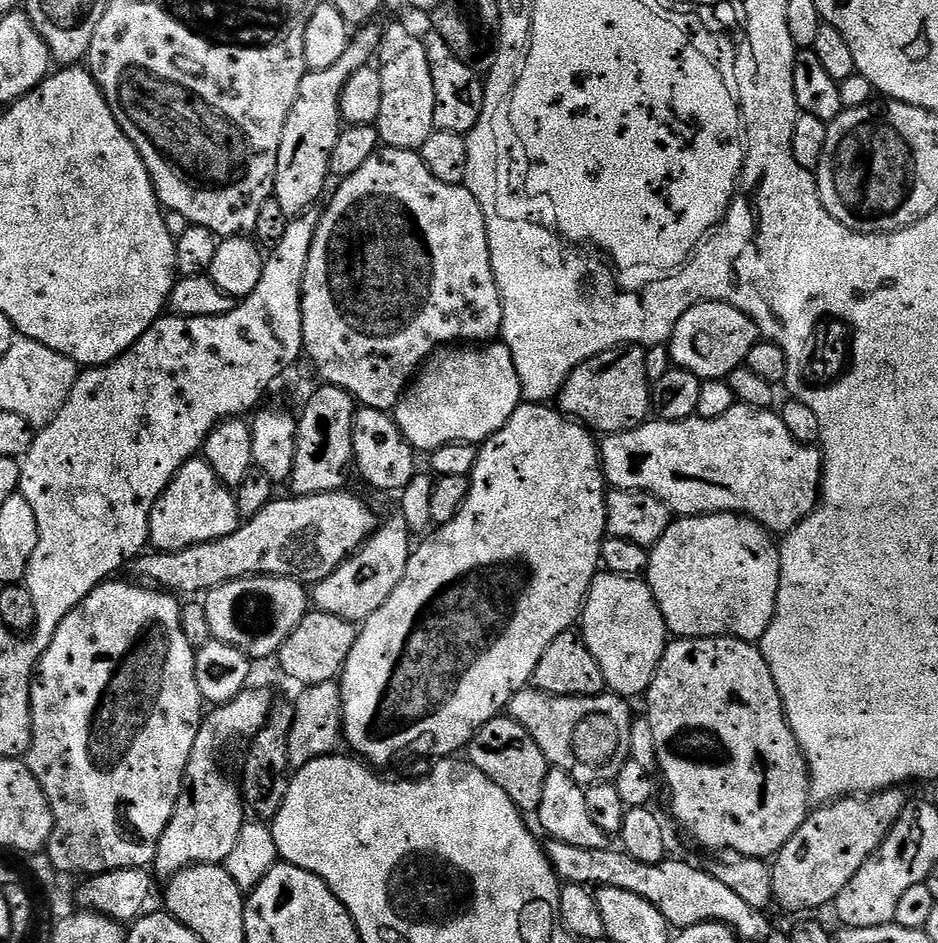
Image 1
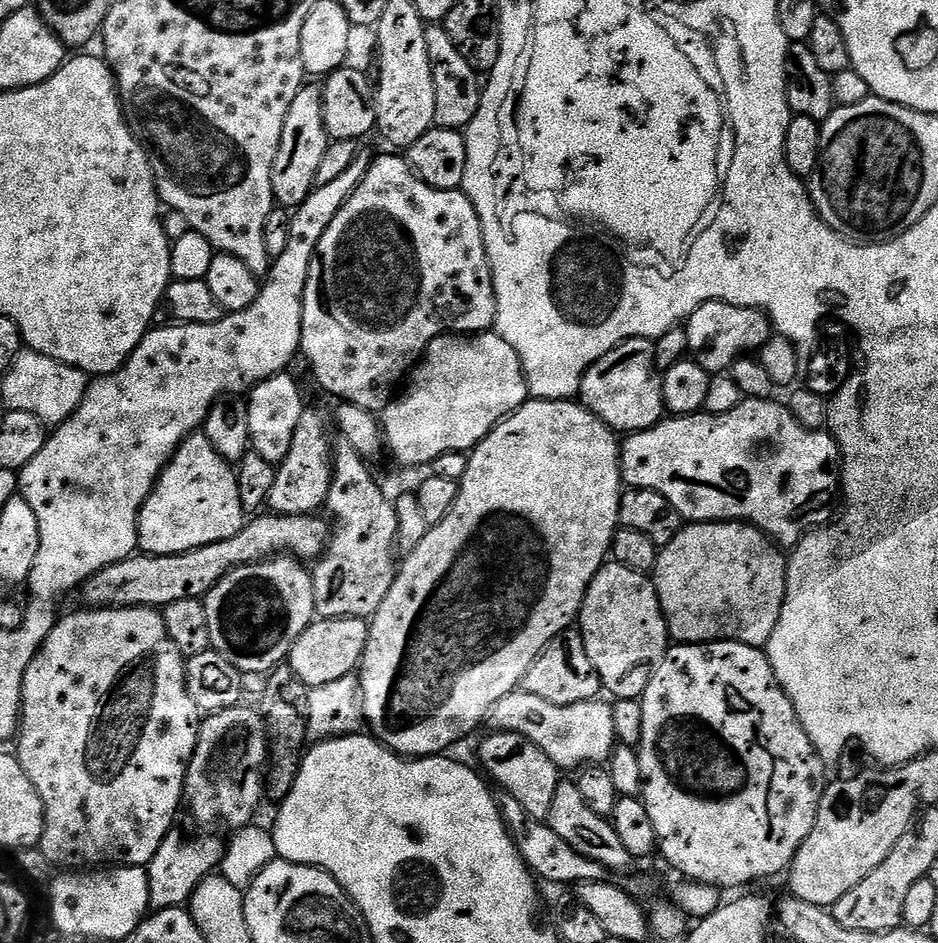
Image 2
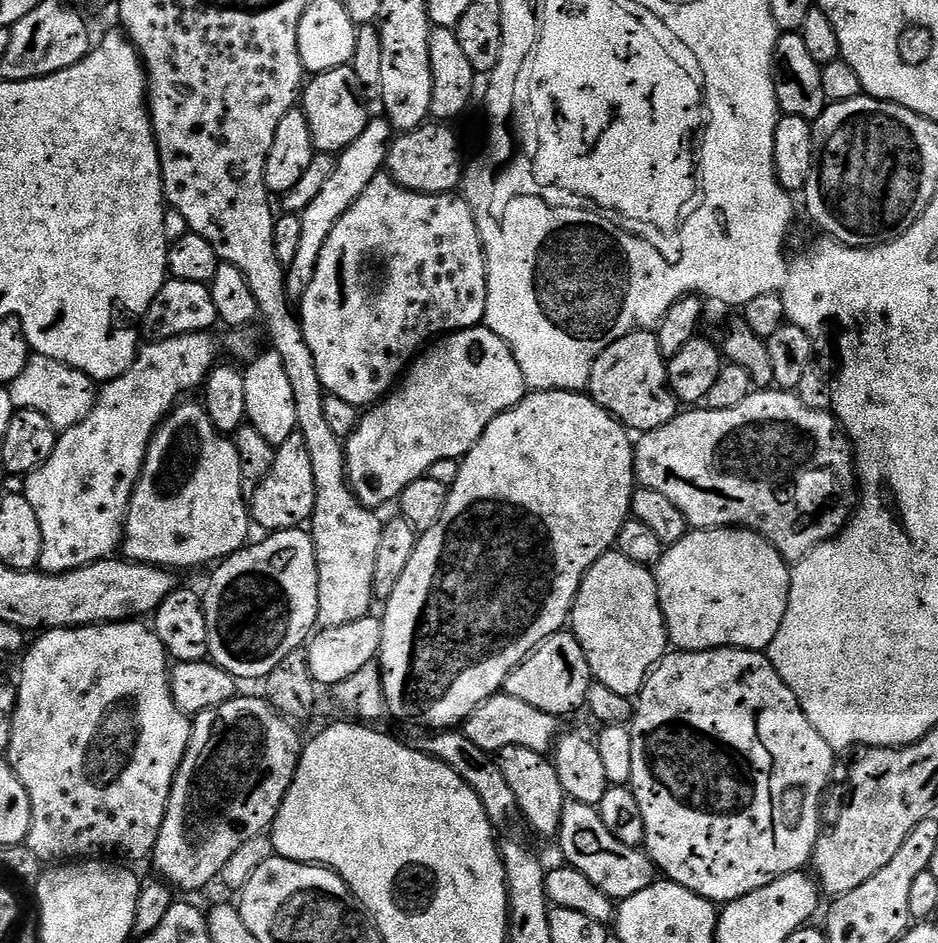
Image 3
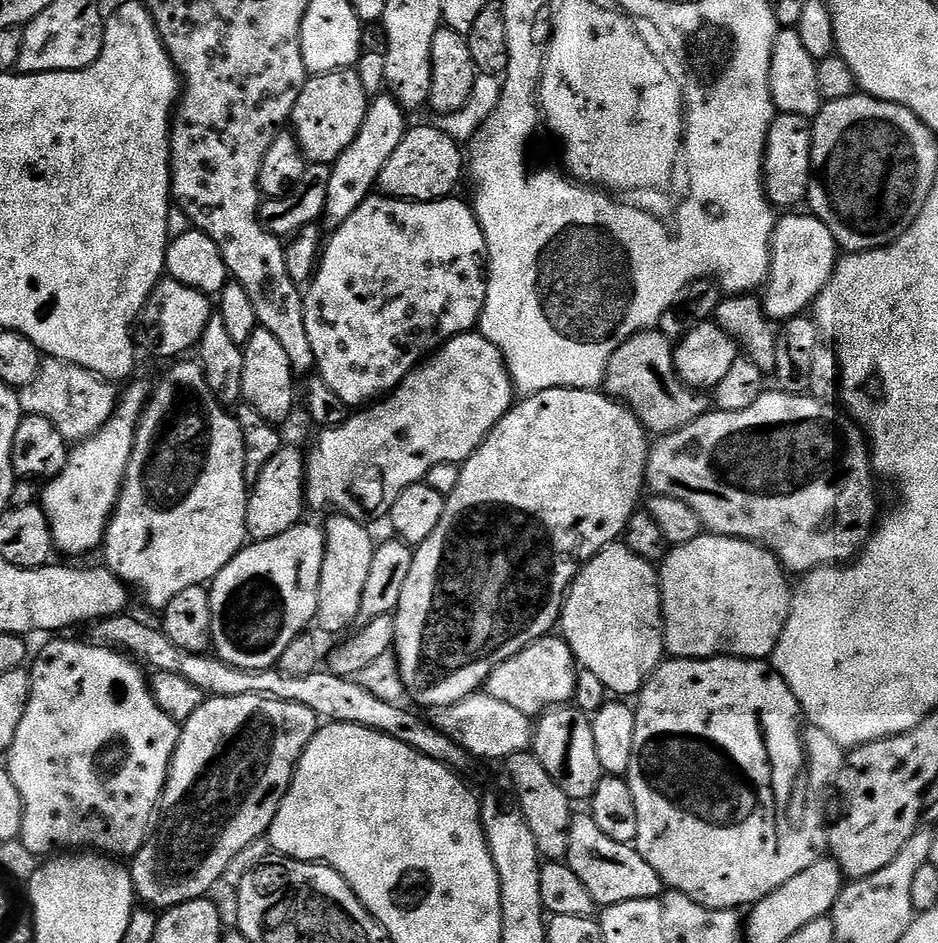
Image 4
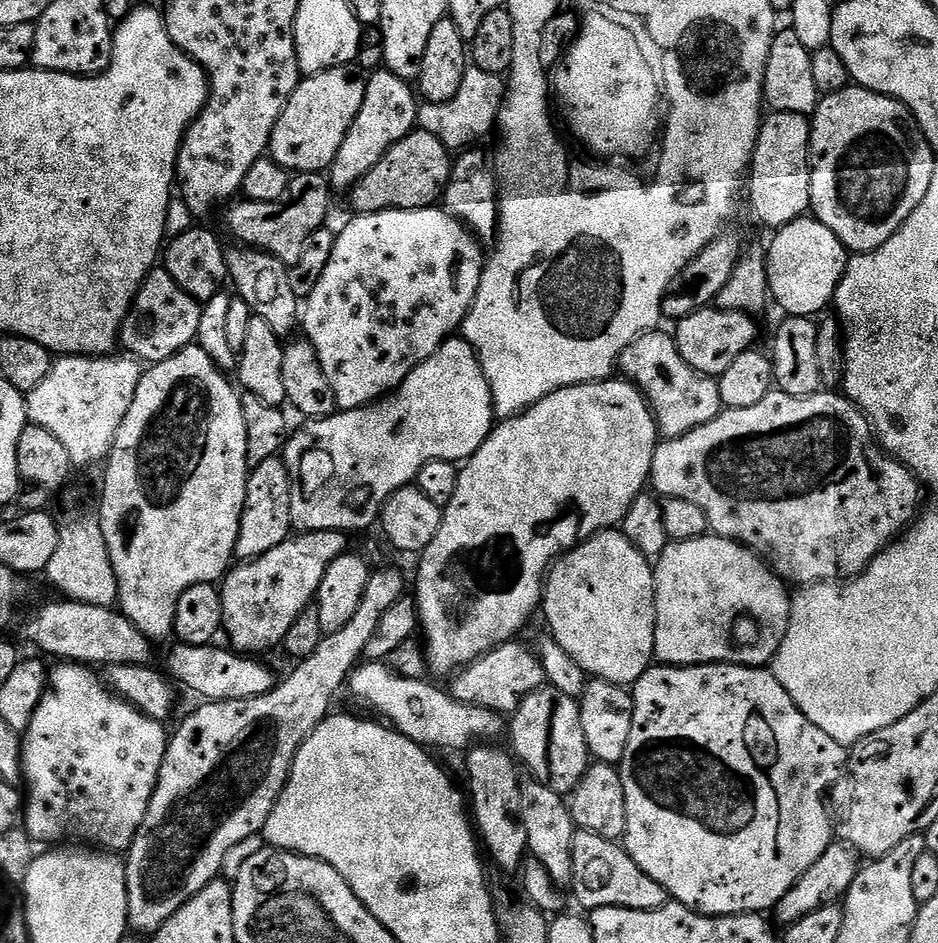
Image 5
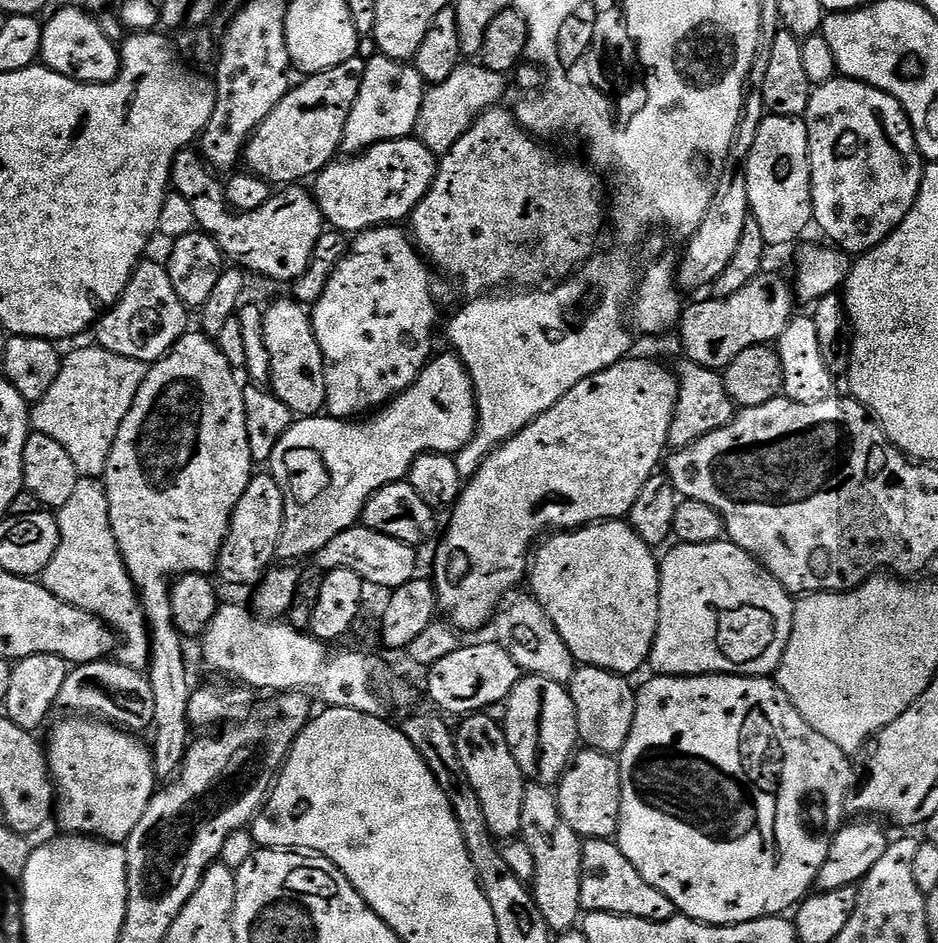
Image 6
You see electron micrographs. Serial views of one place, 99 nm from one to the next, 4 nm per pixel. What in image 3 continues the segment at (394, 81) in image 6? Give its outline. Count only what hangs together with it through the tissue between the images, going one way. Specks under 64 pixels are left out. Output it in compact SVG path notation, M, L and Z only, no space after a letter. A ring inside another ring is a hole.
M369 119L366 130L362 130L362 134L358 134L358 138L354 138L354 142L350 142L350 146L346 146L344 151L336 156L334 174L330 174L326 186L322 186L318 198L314 198L314 202L310 202L310 206L306 206L303 212L299 213L302 242L298 242L298 255L294 262L286 268L288 295L293 298L303 296L310 286L314 270L318 266L318 258L322 254L322 246L326 246L326 238L330 238L330 230L334 230L342 214L346 214L346 210L350 210L350 206L354 206L354 202L362 198L362 190L366 190L366 186L370 186L370 182L374 182L374 178L385 171L388 149L392 147L394 139L394 129L387 119L379 119Z

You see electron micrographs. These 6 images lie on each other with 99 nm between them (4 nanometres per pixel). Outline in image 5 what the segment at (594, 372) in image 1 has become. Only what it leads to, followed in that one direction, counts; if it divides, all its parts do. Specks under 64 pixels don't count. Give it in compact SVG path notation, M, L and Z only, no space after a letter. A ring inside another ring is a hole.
M664 330L646 332L626 346L620 355L618 368L623 379L631 380L644 393L656 418L659 435L664 440L690 434L690 430L706 426L706 422L718 418L725 411L719 379L704 376L692 369L686 358L678 354L675 335L668 333L667 336Z

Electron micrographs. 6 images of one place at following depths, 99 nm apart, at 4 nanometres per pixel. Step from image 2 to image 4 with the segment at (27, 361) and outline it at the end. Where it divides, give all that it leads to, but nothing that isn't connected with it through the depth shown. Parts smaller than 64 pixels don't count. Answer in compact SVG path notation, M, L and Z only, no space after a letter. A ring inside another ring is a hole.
M49 359L41 363L40 373L26 387L19 389L20 406L27 415L50 418L58 426L58 434L69 442L93 436L114 414L118 403L117 385L77 364Z

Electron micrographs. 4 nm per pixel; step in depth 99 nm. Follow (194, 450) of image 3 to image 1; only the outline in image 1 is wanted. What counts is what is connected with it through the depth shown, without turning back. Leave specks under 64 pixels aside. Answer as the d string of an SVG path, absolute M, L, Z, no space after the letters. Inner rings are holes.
M193 458L181 466L168 489L158 498L150 518L148 539L156 552L177 552L202 542L226 538L226 534L234 534L241 523L233 489L214 474L207 460Z

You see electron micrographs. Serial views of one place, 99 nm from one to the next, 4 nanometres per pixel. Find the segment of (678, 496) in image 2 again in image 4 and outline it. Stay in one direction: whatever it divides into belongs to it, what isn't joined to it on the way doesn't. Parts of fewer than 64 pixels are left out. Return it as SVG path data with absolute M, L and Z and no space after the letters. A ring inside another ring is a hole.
M779 390L765 391L764 395L758 398L758 402L754 402L754 406L750 406L747 410L737 412L712 410L707 416L698 418L690 426L659 437L651 445L648 453L646 473L647 487L652 488L651 491L655 495L678 498L678 502L686 502L686 506L690 506L690 510L698 514L698 518L709 533L717 536L733 536L735 540L750 540L753 544L773 552L789 573L800 572L799 574L807 574L815 568L825 566L840 566L859 556L881 515L880 500L876 497L876 483L878 480L872 471L870 445L864 439L864 433L839 407L818 402L807 394L789 394Z

